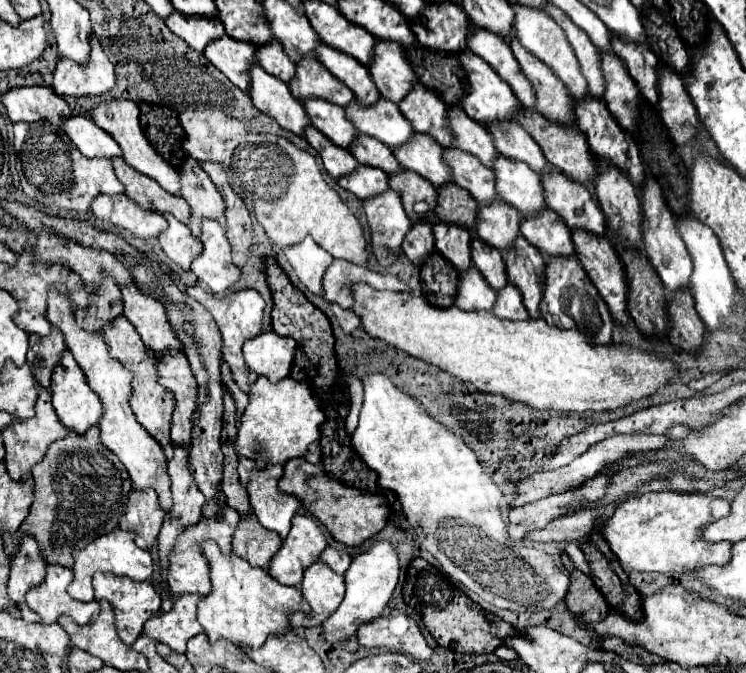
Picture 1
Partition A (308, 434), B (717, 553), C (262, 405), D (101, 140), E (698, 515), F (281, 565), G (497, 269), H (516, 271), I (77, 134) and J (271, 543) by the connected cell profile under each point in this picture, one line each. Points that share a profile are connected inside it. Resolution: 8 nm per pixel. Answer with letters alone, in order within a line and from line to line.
A C
B E
D I
F
G
H
J

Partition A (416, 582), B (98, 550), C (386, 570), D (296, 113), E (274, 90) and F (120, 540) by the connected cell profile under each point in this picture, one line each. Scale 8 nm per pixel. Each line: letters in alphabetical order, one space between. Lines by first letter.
A
B F
C
D E

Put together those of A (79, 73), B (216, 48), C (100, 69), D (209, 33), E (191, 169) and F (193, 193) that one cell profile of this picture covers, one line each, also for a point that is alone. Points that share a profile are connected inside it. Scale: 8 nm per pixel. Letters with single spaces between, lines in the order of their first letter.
A C
B
D
E F

